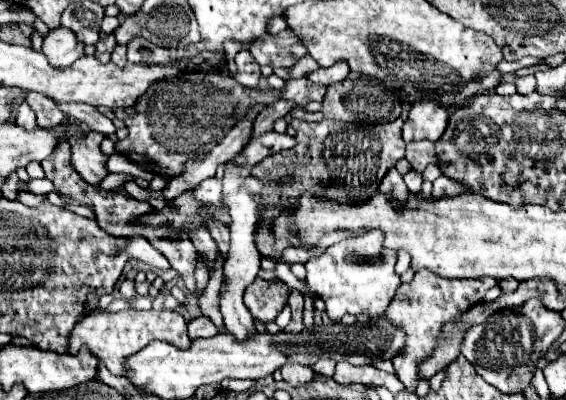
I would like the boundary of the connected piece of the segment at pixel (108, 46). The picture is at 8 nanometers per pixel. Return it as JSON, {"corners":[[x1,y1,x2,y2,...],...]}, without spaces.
{"corners":[[110,34,110,36,106,36,106,38,100,38,98,44,96,44,96,58,98,58,100,62,108,62,114,46,116,46,114,34]]}

